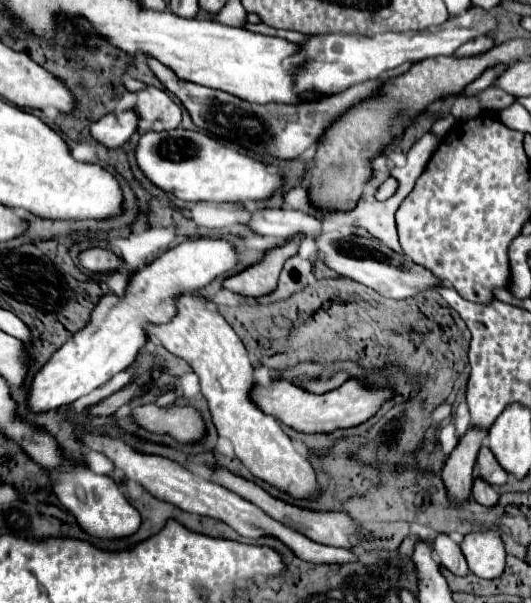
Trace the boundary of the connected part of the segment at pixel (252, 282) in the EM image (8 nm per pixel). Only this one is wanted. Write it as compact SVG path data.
M303 235L285 239L281 245L269 249L259 263L227 277L223 281L223 287L233 293L245 295L245 297L263 297L267 293L271 293L277 287L277 279L279 279L285 259L289 259L297 253L301 239L303 239Z

